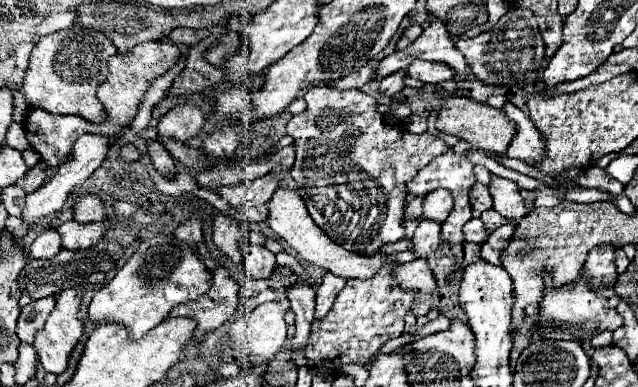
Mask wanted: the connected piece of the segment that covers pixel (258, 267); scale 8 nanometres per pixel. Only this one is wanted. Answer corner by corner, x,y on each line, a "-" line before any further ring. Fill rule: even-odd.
242,238
241,243
239,243
239,250
244,256
247,278
261,281
261,279
267,279
273,273
273,269
275,269
275,255
269,249
265,249
263,245
255,245
255,243
249,245
247,239

